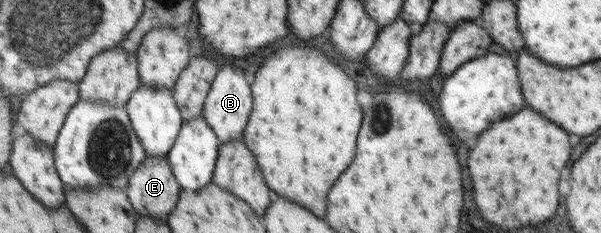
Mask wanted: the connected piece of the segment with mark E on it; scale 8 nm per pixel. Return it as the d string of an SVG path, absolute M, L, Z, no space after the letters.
M147 157L131 176L127 190L139 214L168 216L178 210L182 188L167 157Z

